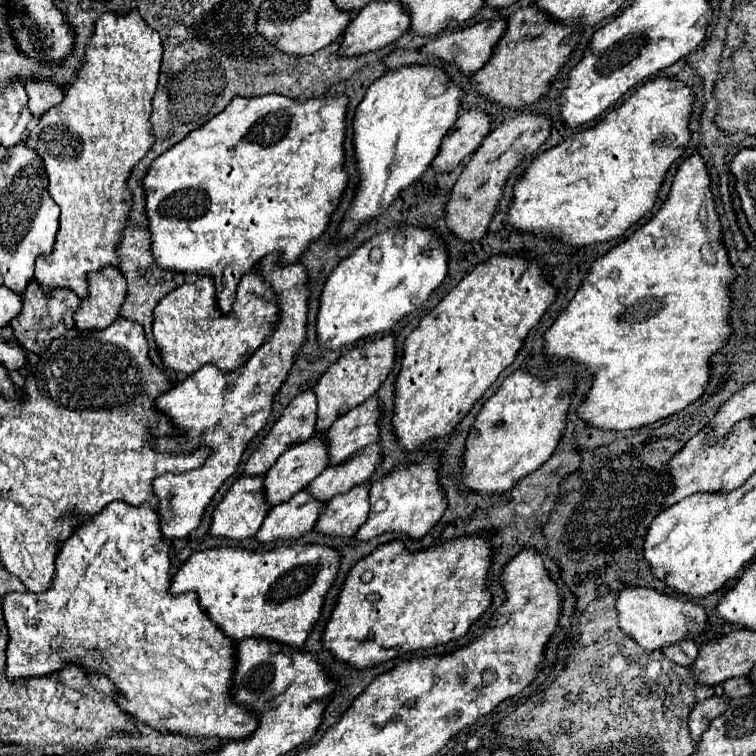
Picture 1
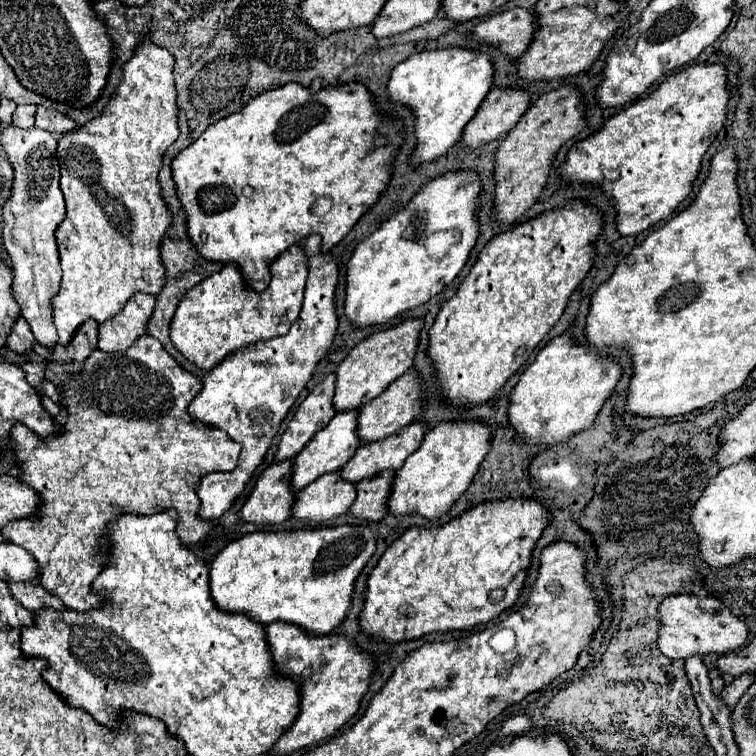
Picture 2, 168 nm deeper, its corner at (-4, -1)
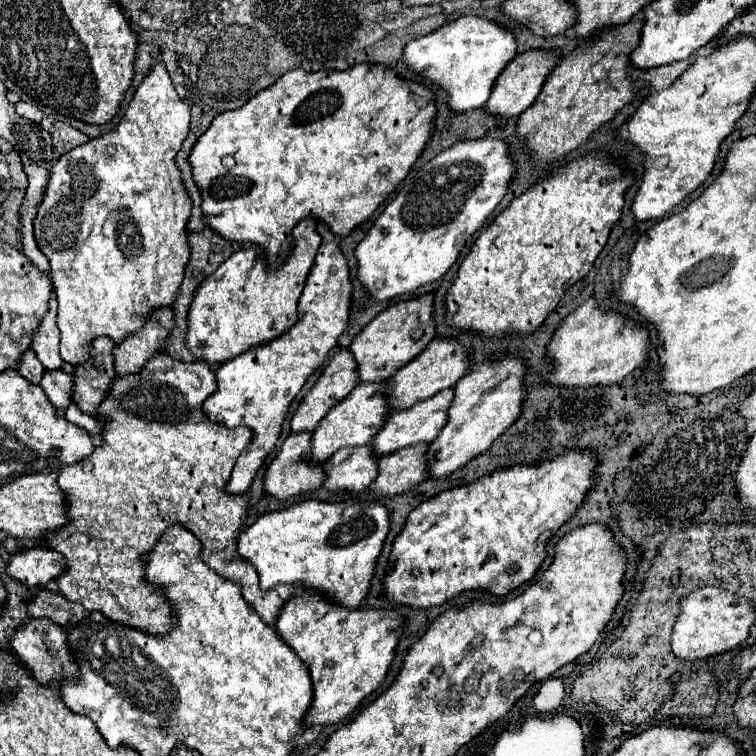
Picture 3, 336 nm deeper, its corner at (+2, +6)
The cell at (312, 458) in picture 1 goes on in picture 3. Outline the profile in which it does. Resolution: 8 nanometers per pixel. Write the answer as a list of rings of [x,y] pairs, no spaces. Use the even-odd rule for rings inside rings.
[[[372,383],[372,385],[356,385],[352,393],[348,393],[346,399],[342,399],[336,407],[330,409],[330,413],[320,421],[320,425],[312,431],[312,455],[310,461],[314,465],[324,463],[332,453],[336,453],[342,447],[362,447],[372,441],[376,435],[376,429],[386,421],[384,413],[384,399],[380,397],[380,385],[384,383]]]

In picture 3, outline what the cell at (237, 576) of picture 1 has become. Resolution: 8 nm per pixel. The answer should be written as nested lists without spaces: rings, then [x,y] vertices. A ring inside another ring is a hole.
[[[302,501],[290,505],[288,509],[262,515],[254,525],[238,535],[238,555],[242,561],[250,563],[260,577],[260,589],[268,591],[278,585],[294,585],[300,589],[312,589],[322,593],[330,603],[344,609],[356,609],[368,593],[368,583],[374,573],[376,559],[382,551],[384,539],[388,535],[390,521],[384,505],[378,503],[322,503],[322,501]]]

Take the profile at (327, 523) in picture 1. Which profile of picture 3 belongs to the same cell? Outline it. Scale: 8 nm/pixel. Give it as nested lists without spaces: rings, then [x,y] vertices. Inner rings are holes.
[[[412,445],[408,449],[398,449],[392,455],[378,459],[378,475],[368,487],[370,493],[394,497],[406,493],[424,477],[424,449],[426,445]]]

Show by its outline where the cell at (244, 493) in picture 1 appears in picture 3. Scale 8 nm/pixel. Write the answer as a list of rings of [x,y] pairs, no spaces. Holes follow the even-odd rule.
[[[292,433],[264,473],[264,493],[284,501],[320,487],[320,465],[308,465],[310,433]]]

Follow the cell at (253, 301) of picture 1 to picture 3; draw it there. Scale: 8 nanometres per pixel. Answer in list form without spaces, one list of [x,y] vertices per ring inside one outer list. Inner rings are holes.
[[[304,219],[294,229],[294,251],[280,269],[266,271],[264,257],[260,257],[256,245],[242,247],[228,257],[194,293],[192,305],[188,307],[186,349],[200,361],[224,363],[242,351],[268,343],[288,331],[298,319],[298,297],[304,289],[318,245],[320,235],[316,233],[316,221]]]

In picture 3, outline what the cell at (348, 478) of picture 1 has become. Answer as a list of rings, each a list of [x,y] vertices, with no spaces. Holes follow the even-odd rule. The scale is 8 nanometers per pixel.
[[[446,389],[436,393],[434,397],[420,401],[416,405],[412,405],[412,409],[406,409],[404,413],[392,413],[390,417],[386,417],[386,423],[382,425],[382,429],[374,435],[370,447],[372,447],[372,455],[374,457],[382,457],[382,455],[390,455],[398,449],[404,447],[412,447],[416,443],[428,443],[432,441],[432,437],[436,437],[436,433],[440,433],[440,429],[444,427],[446,421],[446,409],[452,401],[454,389]]]

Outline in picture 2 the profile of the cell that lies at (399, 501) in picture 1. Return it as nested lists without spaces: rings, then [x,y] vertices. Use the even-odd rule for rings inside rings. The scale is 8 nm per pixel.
[[[480,420],[442,422],[434,426],[424,436],[422,446],[410,454],[404,466],[396,472],[388,512],[422,514],[426,518],[438,518],[448,512],[454,500],[458,500],[458,496],[470,486],[482,460],[486,458],[486,452],[490,450],[490,436],[490,426],[482,424]]]

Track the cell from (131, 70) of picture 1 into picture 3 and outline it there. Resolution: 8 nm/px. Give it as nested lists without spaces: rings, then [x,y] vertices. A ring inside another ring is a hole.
[[[156,63],[138,85],[124,117],[114,129],[62,153],[52,165],[50,183],[34,221],[34,235],[52,267],[58,297],[58,329],[62,335],[60,357],[70,365],[88,361],[88,343],[98,335],[122,341],[142,327],[152,309],[170,305],[176,299],[190,257],[184,229],[192,201],[184,195],[174,157],[188,135],[188,123],[188,105],[176,95],[164,63]]]

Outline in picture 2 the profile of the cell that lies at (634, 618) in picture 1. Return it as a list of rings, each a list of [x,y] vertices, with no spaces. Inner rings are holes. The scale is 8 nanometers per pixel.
[[[678,594],[670,596],[660,604],[662,628],[658,636],[658,648],[668,658],[690,658],[730,654],[746,644],[748,626],[744,620],[736,618],[730,608],[716,596],[696,596],[696,594]]]

